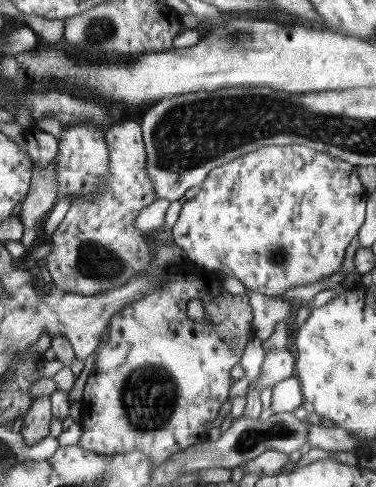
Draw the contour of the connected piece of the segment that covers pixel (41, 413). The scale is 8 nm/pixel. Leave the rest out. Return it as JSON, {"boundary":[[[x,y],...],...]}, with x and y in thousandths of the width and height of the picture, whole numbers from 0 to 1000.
{"boundary":[[[114,811],[96,821],[61,854],[53,889],[74,914],[104,908],[133,891],[133,862],[138,860],[136,821],[130,811]]]}

